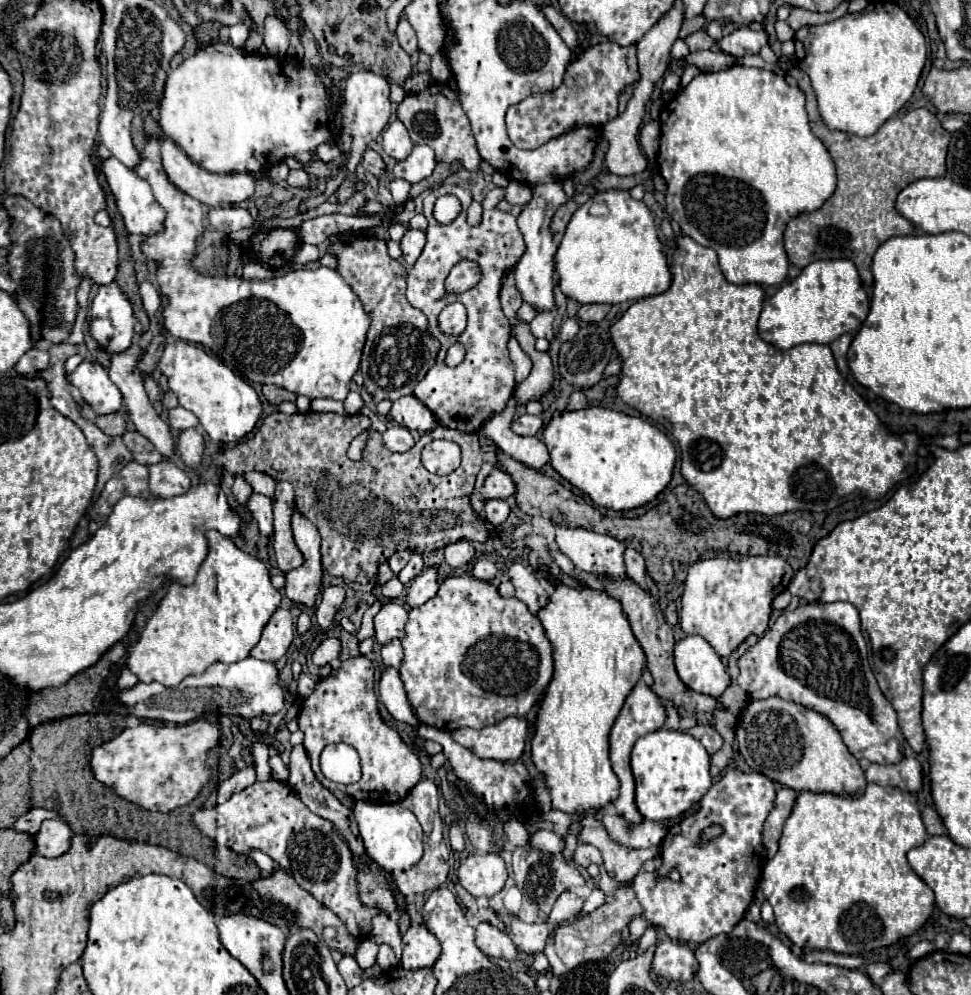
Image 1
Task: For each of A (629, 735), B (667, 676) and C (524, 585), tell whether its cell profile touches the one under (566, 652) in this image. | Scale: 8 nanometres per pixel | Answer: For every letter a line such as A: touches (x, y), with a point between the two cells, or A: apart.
A: touches (608, 742)
B: touches (629, 621)
C: touches (541, 605)

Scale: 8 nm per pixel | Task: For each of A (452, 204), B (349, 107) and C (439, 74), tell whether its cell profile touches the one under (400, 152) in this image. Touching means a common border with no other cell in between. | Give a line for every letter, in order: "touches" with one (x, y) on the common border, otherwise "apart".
A: apart
B: touches (386, 126)
C: apart

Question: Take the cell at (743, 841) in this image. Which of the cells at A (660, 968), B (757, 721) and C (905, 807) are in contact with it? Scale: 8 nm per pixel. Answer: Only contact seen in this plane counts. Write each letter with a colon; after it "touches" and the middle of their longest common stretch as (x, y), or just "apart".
A: touches (679, 941)
B: touches (766, 776)
C: touches (761, 872)

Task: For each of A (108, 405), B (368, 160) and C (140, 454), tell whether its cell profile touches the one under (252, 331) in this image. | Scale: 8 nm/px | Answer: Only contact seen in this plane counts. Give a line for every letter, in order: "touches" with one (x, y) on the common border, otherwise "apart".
A: apart
B: apart
C: apart

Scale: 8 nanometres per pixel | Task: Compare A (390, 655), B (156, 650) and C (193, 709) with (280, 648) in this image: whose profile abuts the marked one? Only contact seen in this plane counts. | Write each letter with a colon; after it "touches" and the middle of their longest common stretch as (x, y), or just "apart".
A: apart
B: touches (262, 630)
C: touches (260, 659)

